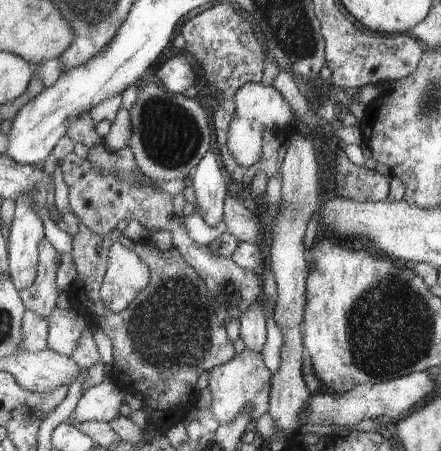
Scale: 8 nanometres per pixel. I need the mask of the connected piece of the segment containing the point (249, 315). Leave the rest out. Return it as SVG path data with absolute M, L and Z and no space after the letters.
M262 301L258 304L250 306L242 318L240 318L240 340L244 342L245 348L254 350L254 352L261 353L266 344L267 330L266 330L266 312Z

